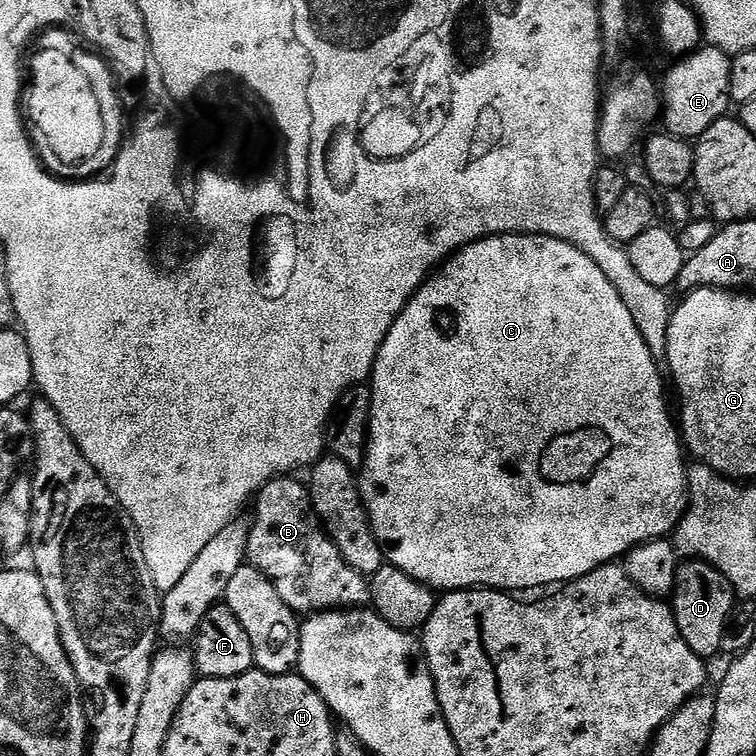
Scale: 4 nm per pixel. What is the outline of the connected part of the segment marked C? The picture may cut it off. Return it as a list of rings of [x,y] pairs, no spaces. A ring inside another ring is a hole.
[[[513,234],[510,236],[485,236],[482,240],[475,240],[465,248],[448,257],[429,275],[408,300],[408,305],[398,314],[394,326],[386,334],[382,346],[378,350],[376,365],[372,367],[370,387],[372,389],[372,417],[368,423],[368,455],[364,457],[364,466],[358,476],[360,497],[364,499],[364,508],[368,511],[368,520],[372,524],[372,533],[376,541],[384,550],[387,563],[398,566],[398,570],[406,570],[418,582],[428,585],[433,590],[443,590],[445,593],[457,590],[499,590],[505,594],[520,594],[527,588],[544,588],[547,584],[563,586],[575,582],[583,576],[591,576],[596,568],[603,568],[619,561],[624,553],[647,540],[663,540],[671,537],[676,526],[684,517],[688,509],[688,469],[684,464],[686,449],[682,443],[682,433],[674,419],[674,412],[668,409],[668,400],[664,397],[664,380],[660,377],[661,365],[650,354],[642,334],[638,334],[638,326],[634,326],[634,318],[630,318],[630,310],[626,310],[626,302],[618,298],[618,290],[610,286],[610,278],[582,254],[574,246],[562,242],[558,238],[549,236],[530,236],[527,234]]]

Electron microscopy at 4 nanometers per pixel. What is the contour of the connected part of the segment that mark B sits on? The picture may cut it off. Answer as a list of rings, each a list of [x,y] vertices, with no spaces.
[[[291,475],[277,476],[254,497],[256,509],[252,512],[248,529],[248,560],[251,567],[272,580],[272,585],[278,590],[278,598],[282,598],[282,602],[286,602],[286,606],[290,606],[297,614],[363,609],[370,600],[369,581],[361,572],[354,570],[346,558],[342,558],[338,546],[334,546],[334,542],[325,534],[324,526],[312,505],[308,484],[299,484],[292,479]]]

